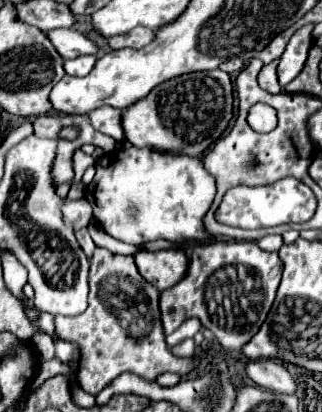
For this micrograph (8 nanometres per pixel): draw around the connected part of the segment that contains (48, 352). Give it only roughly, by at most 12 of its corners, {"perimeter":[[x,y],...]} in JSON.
{"perimeter":[[45,333],[33,335],[39,359],[53,359],[55,345]]}

